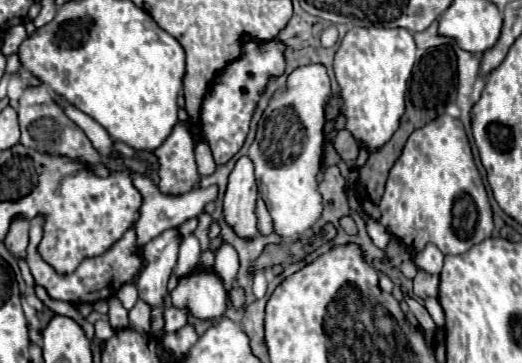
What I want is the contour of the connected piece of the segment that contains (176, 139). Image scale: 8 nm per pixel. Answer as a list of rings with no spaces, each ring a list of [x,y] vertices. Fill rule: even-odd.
[[[179,122],[169,138],[153,154],[157,156],[157,186],[161,194],[181,196],[199,186],[199,172],[195,164],[197,140],[191,132],[191,122]]]

